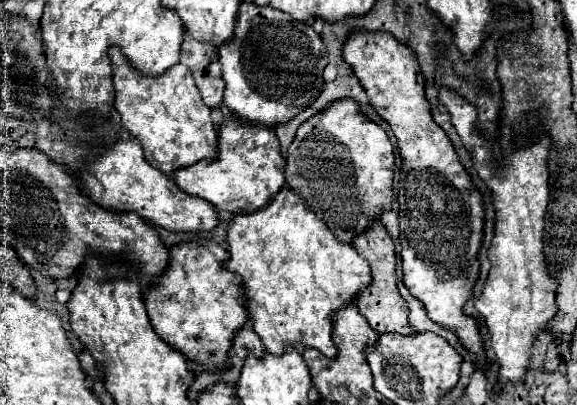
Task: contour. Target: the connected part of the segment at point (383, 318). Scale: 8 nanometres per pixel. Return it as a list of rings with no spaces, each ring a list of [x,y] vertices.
[[[373,222],[371,228],[365,234],[355,236],[353,240],[355,250],[359,252],[359,256],[363,256],[369,266],[371,266],[371,274],[373,274],[373,282],[369,288],[365,288],[359,298],[357,298],[357,308],[359,312],[365,316],[365,320],[369,322],[369,326],[377,332],[377,334],[387,334],[387,332],[397,332],[397,334],[405,334],[411,336],[413,330],[409,326],[407,320],[407,302],[403,300],[403,296],[397,290],[397,276],[395,276],[395,246],[391,242],[391,236],[385,232],[381,222]]]

